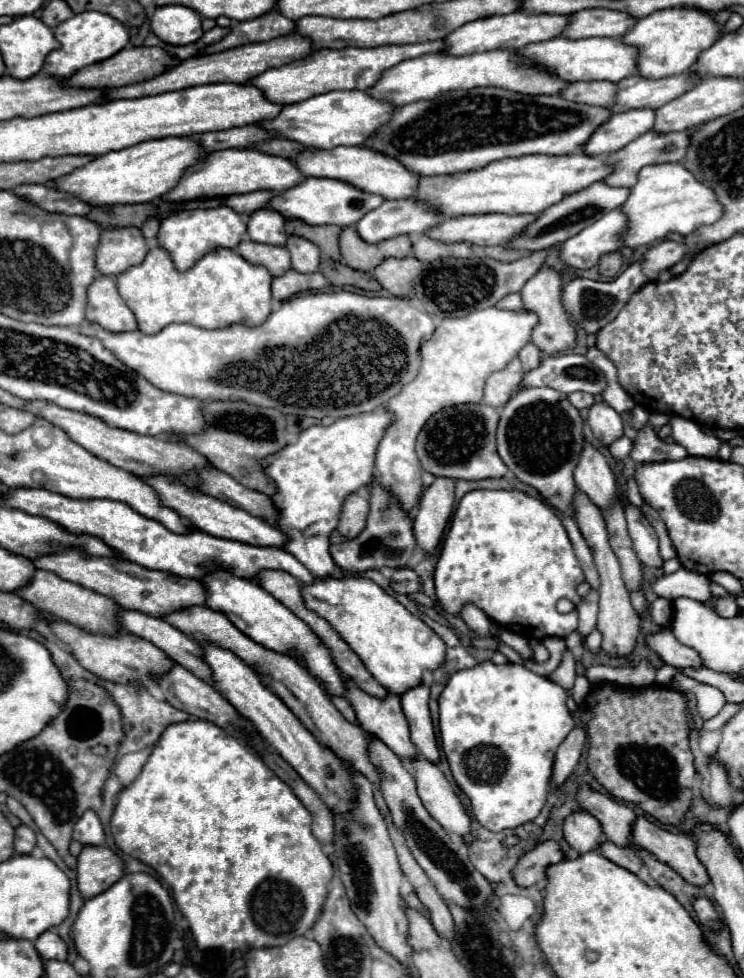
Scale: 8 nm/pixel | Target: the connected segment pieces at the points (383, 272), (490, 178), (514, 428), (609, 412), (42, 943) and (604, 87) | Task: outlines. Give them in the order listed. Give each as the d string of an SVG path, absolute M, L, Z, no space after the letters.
M415 257L405 259L385 259L381 265L377 265L371 273L381 283L383 289L387 289L391 295L399 297L411 297L411 279L423 271L423 263Z
M587 153L571 155L525 155L507 157L479 171L465 171L459 175L443 177L421 177L419 181L419 201L431 203L445 215L475 215L475 213L507 213L539 215L547 207L559 203L563 197L587 189L589 185L603 181L613 173L613 165L605 157L595 157Z
M531 387L517 391L509 403L501 409L501 419L497 427L497 453L503 459L503 463L513 471L513 475L535 487L541 497L555 509L571 515L571 497L577 491L573 481L573 469L579 461L579 453L583 447L583 419L579 417L579 411L567 401L567 395L549 389L549 387Z
M605 401L593 403L589 407L589 417L587 423L591 425L593 435L603 443L603 445L611 445L617 437L623 435L623 421L621 415Z
M53 929L45 931L43 935L39 935L39 939L35 939L35 949L39 951L39 955L45 961L49 961L49 959L65 961L67 959L67 945Z
M579 81L571 83L567 91L563 91L565 99L571 99L575 103L591 103L591 105L603 105L611 107L615 103L617 85L611 81Z

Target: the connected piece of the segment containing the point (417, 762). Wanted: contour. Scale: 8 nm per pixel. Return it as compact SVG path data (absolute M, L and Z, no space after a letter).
M419 755L409 761L409 769L415 777L417 793L431 817L443 829L453 831L471 841L471 819L441 769Z

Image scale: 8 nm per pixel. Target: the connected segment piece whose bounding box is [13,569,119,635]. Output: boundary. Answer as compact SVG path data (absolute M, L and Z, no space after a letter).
M37 569L31 577L31 581L19 589L13 591L15 595L19 595L21 599L29 601L31 605L35 605L39 611L47 611L59 619L65 619L77 627L83 627L91 633L105 633L105 635L115 635L119 631L119 627L115 625L115 613L117 613L117 603L105 595L99 595L95 591L89 591L77 583L65 581L61 577L57 577L51 571L41 571Z

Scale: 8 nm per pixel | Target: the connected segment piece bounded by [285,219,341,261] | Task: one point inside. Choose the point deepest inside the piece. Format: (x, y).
(325, 237)

